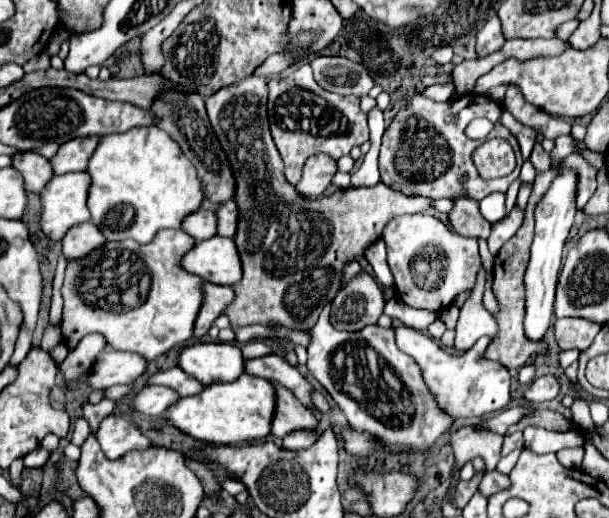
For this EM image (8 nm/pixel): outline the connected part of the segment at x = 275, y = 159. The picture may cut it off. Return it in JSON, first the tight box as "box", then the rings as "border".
{"box":[205,75,433,331],"border":[[[249,75],[247,79],[241,79],[231,87],[223,87],[221,91],[205,99],[209,121],[231,161],[237,181],[235,201],[239,205],[239,229],[235,235],[235,243],[243,263],[243,279],[233,287],[235,301],[225,309],[225,315],[237,327],[259,323],[265,327],[281,325],[285,329],[309,331],[315,327],[323,307],[329,305],[337,295],[345,265],[353,259],[363,259],[365,249],[381,237],[383,227],[393,217],[433,211],[433,199],[403,195],[383,183],[377,183],[373,187],[337,189],[333,195],[317,199],[301,197],[295,189],[289,187],[283,175],[283,161],[275,143],[259,143],[259,135],[271,135],[267,121],[267,95],[267,77]]]}

